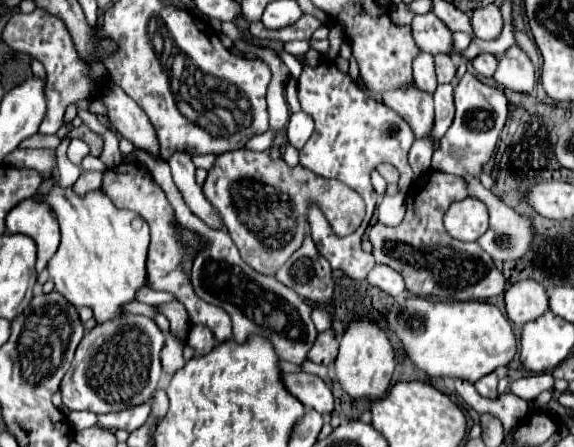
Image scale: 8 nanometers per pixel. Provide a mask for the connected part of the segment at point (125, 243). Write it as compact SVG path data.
M56 184L54 190L46 196L48 204L58 216L62 242L58 252L48 262L48 272L54 282L56 292L60 292L74 308L90 308L94 312L96 324L104 324L108 320L114 320L124 314L124 306L136 300L136 292L144 286L148 286L148 274L146 274L146 254L150 244L150 232L146 220L142 216L130 212L130 210L118 210L114 204L110 204L108 196L100 190L94 190L86 194L86 198L78 198L72 188L60 190Z

